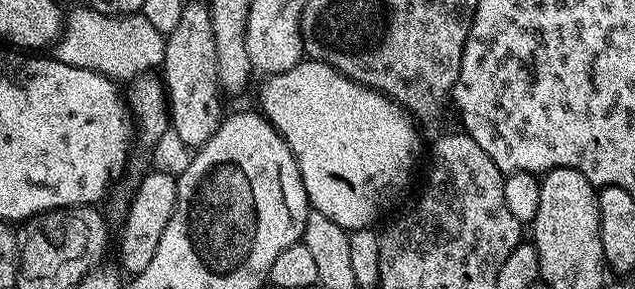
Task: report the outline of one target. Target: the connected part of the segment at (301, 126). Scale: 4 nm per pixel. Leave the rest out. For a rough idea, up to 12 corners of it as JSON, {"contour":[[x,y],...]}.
{"contour":[[325,62],[269,75],[261,113],[311,207],[367,229],[414,166],[385,95]]}

